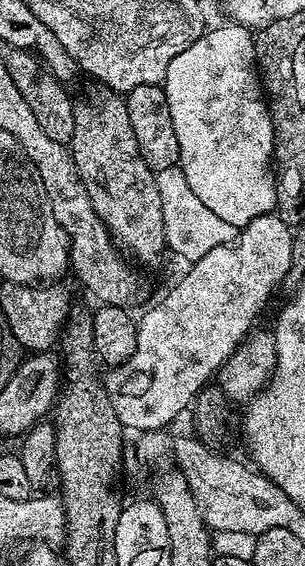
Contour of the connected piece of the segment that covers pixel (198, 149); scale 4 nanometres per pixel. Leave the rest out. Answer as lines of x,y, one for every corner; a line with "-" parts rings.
230,22
229,27
217,27
206,30
205,34
200,35
190,47
183,49
171,65
167,65
165,74
164,88
167,97
167,105
171,109
171,121
175,125
175,137
179,137
179,153
181,162
179,164
182,175
185,176
187,185
191,185
191,193
215,213
215,217
223,217
233,227
238,229
247,226
255,217
270,214
277,205
277,181
275,178
275,167
273,164
273,122
269,116
266,96
259,82
259,72
255,66
255,39
251,34
250,28
242,27
239,23

